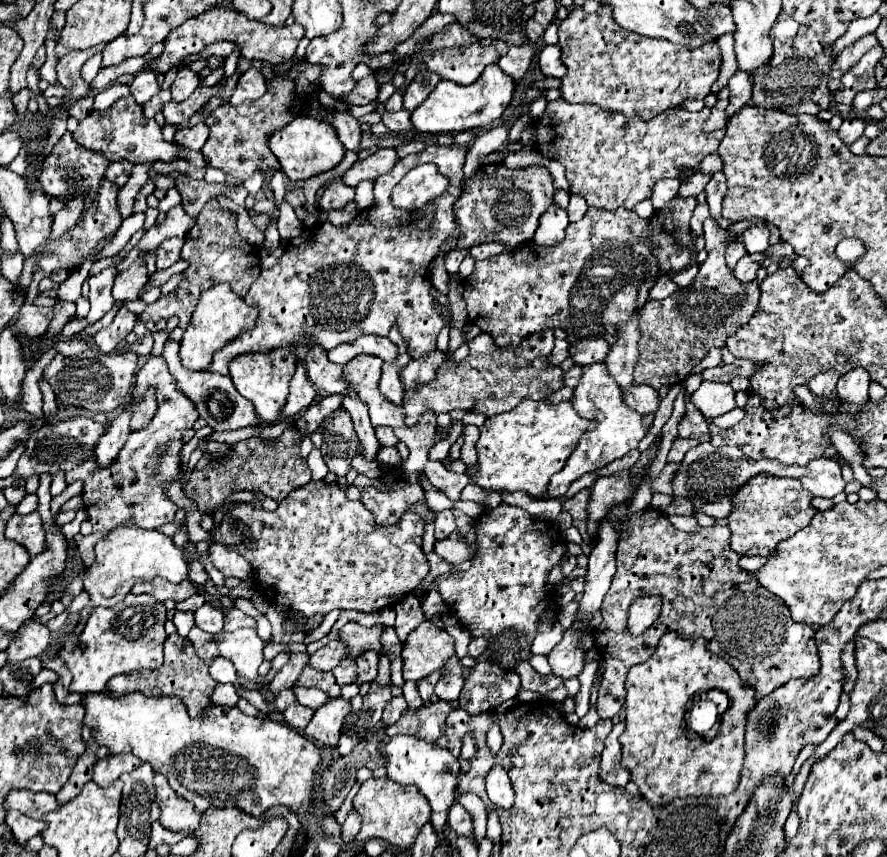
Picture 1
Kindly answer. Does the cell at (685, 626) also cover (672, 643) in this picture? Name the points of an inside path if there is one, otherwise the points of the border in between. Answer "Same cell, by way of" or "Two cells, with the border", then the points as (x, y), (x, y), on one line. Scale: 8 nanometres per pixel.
Two cells, with the border (628, 675), (628, 672), (634, 666), (650, 660), (660, 638), (669, 631), (676, 631), (682, 638), (704, 638), (708, 650), (721, 656), (727, 662)

